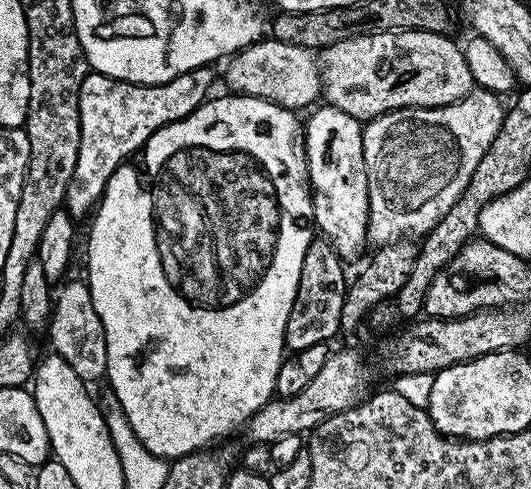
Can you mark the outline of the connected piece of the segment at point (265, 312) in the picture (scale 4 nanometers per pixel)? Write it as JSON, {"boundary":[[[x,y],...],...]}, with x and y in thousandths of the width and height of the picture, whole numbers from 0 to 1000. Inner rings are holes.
{"boundary":[[[426,192],[414,202],[392,200],[369,227],[356,231],[356,239],[296,264],[296,272],[288,272],[266,303],[269,344],[252,342],[252,331],[239,329],[217,348],[169,450],[160,577],[171,593],[175,632],[183,632],[183,648],[190,648],[198,681],[198,775],[209,781],[207,806],[228,828],[266,910],[273,910],[281,926],[316,943],[426,900],[426,890],[439,888],[443,879],[448,883],[465,859],[512,818],[522,755],[529,755],[537,732],[537,665],[544,656],[544,632],[552,632],[552,607],[567,566],[567,534],[574,534],[574,509],[582,509],[589,487],[593,429],[586,409],[586,372],[578,366],[578,313],[569,297],[574,260],[556,237],[561,233],[546,219],[475,194]]]}

